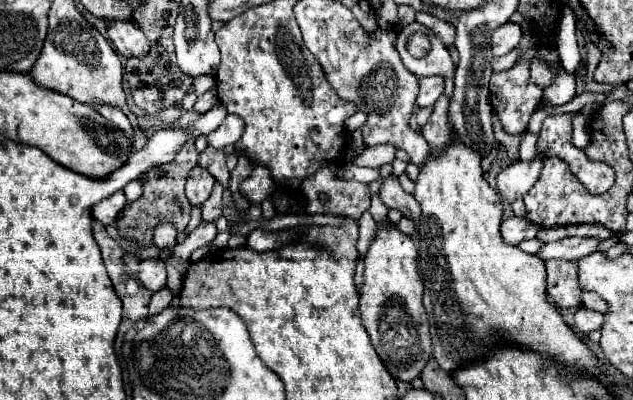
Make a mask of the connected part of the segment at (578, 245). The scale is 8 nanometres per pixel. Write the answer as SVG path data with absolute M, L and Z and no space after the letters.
M567 237L555 243L547 243L541 247L541 251L537 253L537 257L541 257L543 261L547 259L569 259L569 261L577 261L583 259L587 255L591 255L593 251L597 251L601 245L599 237Z

